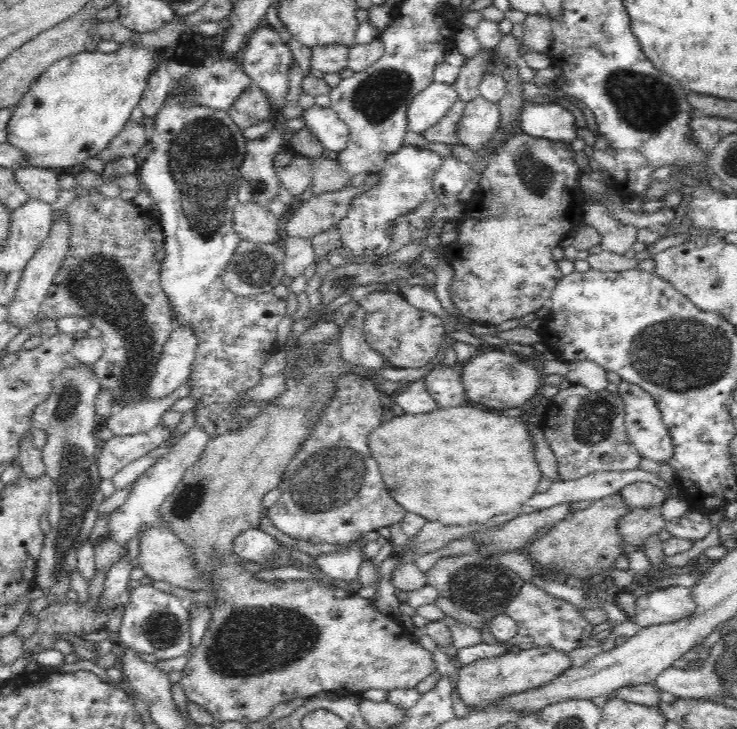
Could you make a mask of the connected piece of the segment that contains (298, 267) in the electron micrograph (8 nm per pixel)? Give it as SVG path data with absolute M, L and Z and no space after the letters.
M284 235L281 243L285 252L284 273L287 277L298 278L316 262L310 239Z

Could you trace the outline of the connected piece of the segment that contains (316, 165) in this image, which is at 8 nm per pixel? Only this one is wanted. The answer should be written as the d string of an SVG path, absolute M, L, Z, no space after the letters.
M324 157L312 159L312 178L315 193L338 192L344 188L350 188L354 176L344 173L344 169L338 165L336 160L327 160Z

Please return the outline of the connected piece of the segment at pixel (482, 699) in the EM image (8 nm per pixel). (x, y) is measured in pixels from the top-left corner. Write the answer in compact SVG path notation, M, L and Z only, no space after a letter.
M536 647L520 652L508 651L493 657L464 665L458 672L457 691L470 712L488 703L495 703L505 696L550 684L550 680L556 680L564 670L572 667L566 651L551 647Z

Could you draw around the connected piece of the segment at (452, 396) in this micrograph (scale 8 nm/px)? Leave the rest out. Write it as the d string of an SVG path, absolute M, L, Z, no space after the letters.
M443 362L425 376L426 390L440 409L465 405L465 388L461 379L463 365L456 363L454 367L450 367Z

